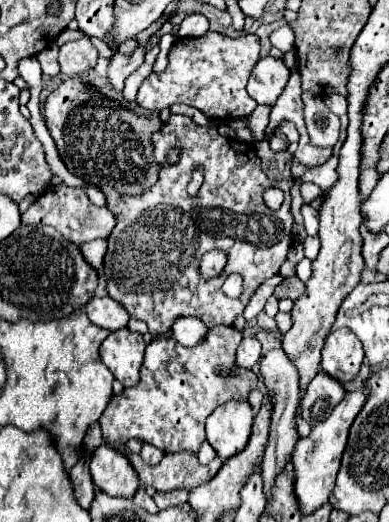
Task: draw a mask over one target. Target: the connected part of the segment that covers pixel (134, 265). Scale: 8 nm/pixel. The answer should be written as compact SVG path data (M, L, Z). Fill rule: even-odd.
M169 116L169 120L163 124L159 132L151 136L153 144L153 158L157 164L161 164L167 156L167 152L173 146L181 148L181 160L175 166L163 166L159 170L159 180L151 188L143 190L137 196L125 196L119 194L111 186L103 186L103 194L107 196L107 208L115 214L117 226L111 232L107 256L105 256L105 282L107 292L113 300L117 300L129 316L143 320L149 326L149 332L153 336L167 336L171 332L171 326L177 318L183 316L197 316L201 318L209 328L213 326L229 326L247 306L249 298L255 294L255 288L263 284L267 278L275 276L285 262L285 256L293 244L291 236L291 224L293 216L289 212L291 196L291 180L269 180L265 172L261 170L261 160L255 154L255 148L239 142L239 140L227 140L219 136L215 126L197 126L187 116ZM195 166L205 168L205 182L195 198L187 194L187 182ZM269 188L281 188L285 192L285 202L277 212L271 212L263 204L263 192ZM221 248L229 254L229 262L219 278L213 278L209 282L203 282L197 276L197 264L201 256L207 250ZM229 274L243 274L243 294L235 300L227 298L221 290L221 284Z

